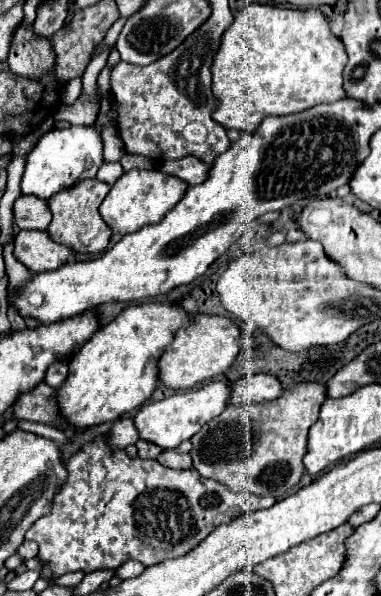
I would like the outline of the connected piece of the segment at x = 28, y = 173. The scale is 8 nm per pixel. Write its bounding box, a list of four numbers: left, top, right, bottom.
[20,126,102,200]

